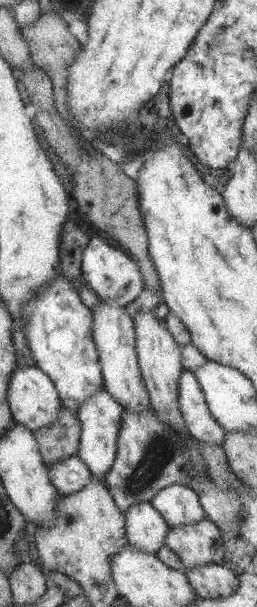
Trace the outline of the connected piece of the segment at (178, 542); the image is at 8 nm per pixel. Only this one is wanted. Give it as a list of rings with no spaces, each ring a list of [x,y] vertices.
[[[211,520],[170,529],[165,545],[181,558],[186,570],[223,563],[221,530]]]

